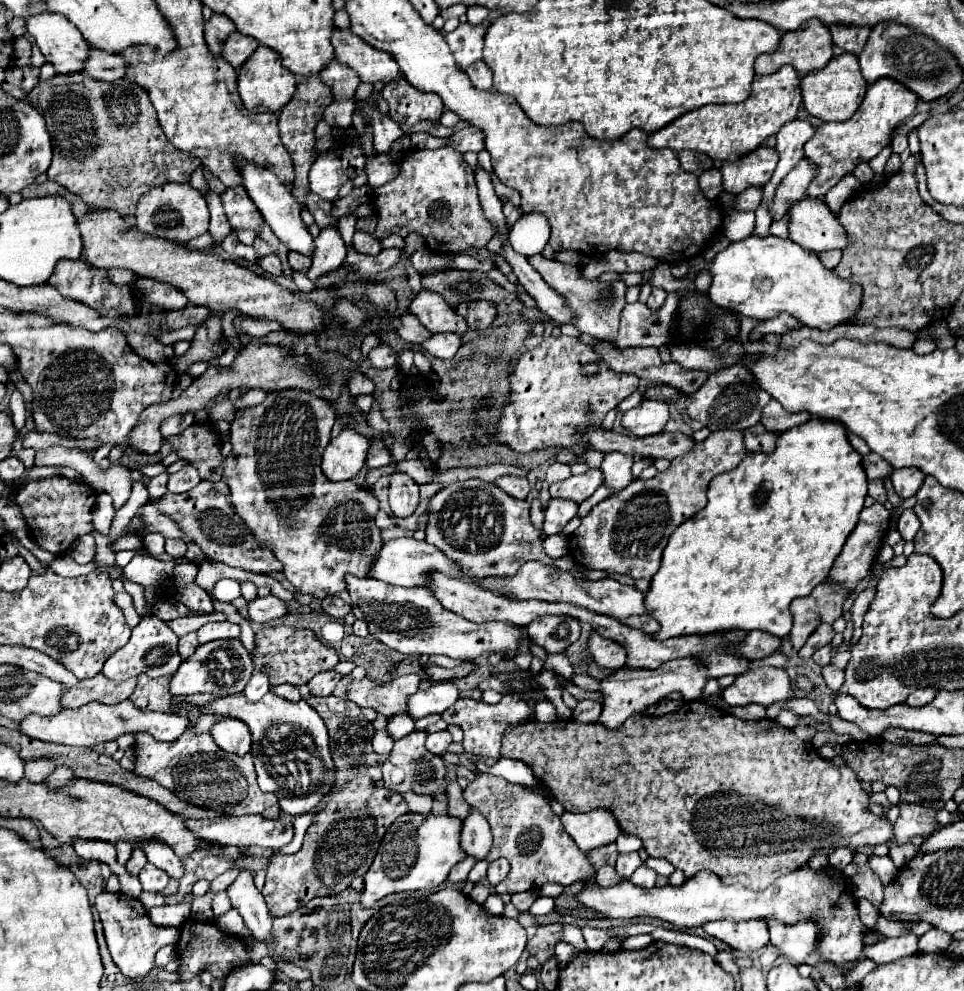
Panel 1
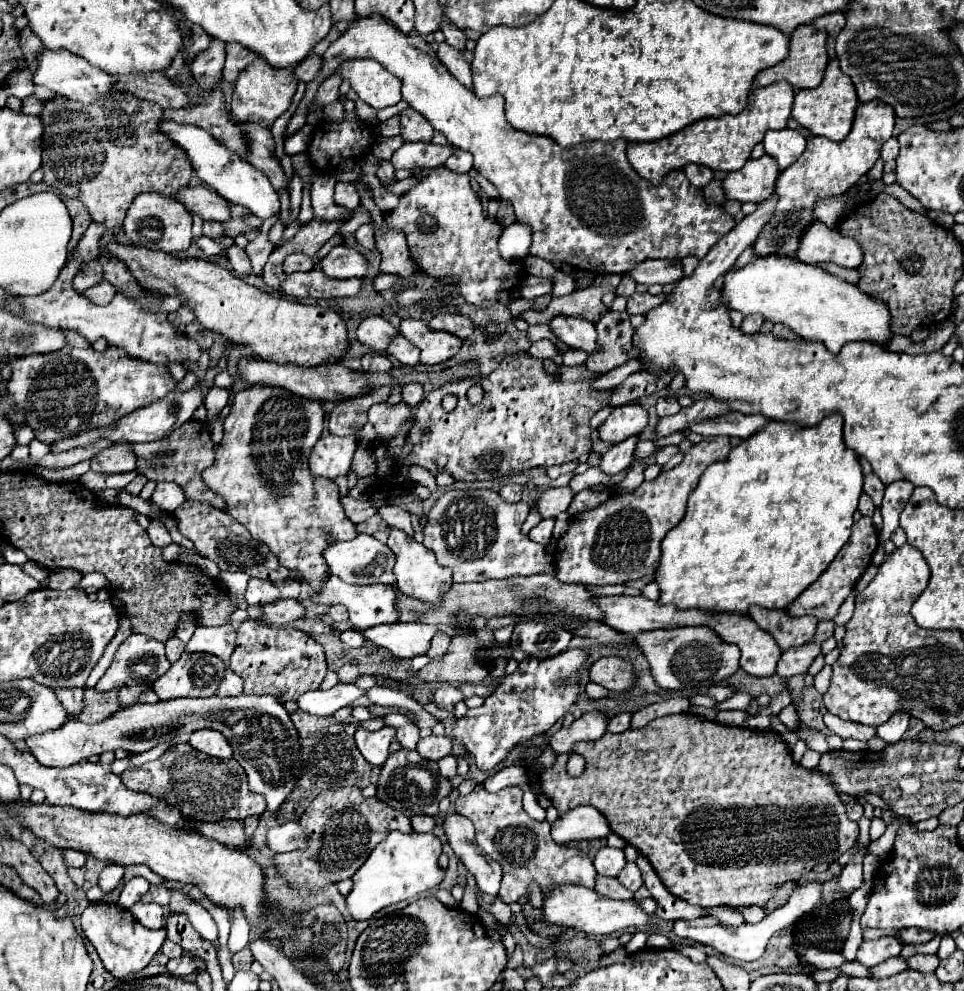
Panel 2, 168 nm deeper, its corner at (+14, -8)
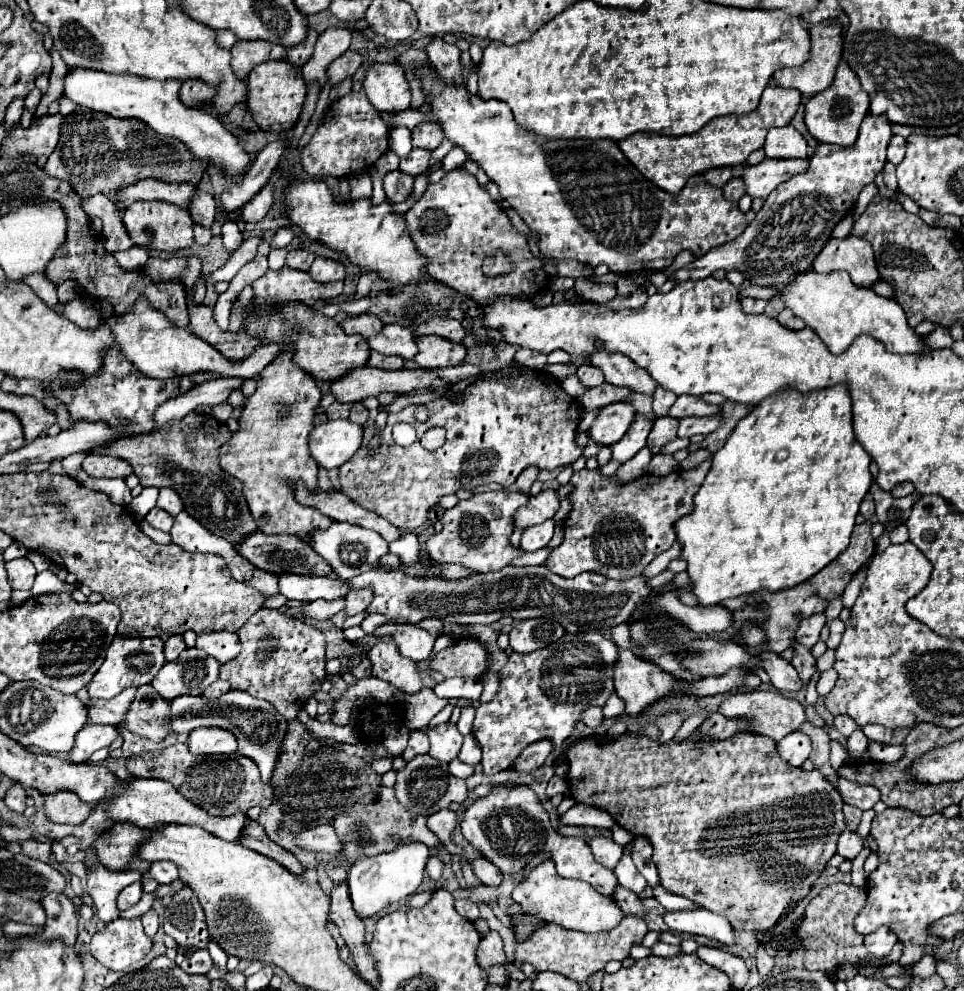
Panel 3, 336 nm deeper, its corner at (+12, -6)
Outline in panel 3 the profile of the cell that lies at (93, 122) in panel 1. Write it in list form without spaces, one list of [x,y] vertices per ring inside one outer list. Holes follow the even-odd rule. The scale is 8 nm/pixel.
[[[79,106],[79,110],[63,118],[59,144],[49,156],[45,172],[69,182],[81,198],[105,194],[109,200],[119,202],[119,192],[125,186],[145,178],[197,184],[205,166],[203,162],[195,162],[179,140],[155,134],[137,118],[111,118],[109,114]]]

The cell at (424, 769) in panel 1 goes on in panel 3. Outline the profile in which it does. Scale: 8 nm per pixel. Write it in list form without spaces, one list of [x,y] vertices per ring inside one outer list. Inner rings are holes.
[[[429,754],[415,756],[405,764],[403,770],[397,772],[397,782],[393,786],[397,794],[397,802],[403,804],[405,808],[411,808],[417,814],[431,816],[443,808],[447,808],[451,802],[463,802],[467,798],[467,786],[465,780],[459,780],[451,776],[449,768],[445,762],[437,762]]]

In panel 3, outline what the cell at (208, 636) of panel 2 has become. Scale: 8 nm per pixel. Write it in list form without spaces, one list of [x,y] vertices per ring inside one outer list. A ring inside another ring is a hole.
[[[219,630],[219,632],[203,632],[197,634],[195,648],[203,650],[205,654],[217,658],[221,664],[233,660],[241,652],[241,642],[235,632]]]

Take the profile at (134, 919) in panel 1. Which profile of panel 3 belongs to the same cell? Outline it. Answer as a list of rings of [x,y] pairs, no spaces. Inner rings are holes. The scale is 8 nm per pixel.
[[[117,918],[91,938],[89,952],[109,970],[127,970],[141,962],[153,948],[153,938],[143,932],[141,920]]]

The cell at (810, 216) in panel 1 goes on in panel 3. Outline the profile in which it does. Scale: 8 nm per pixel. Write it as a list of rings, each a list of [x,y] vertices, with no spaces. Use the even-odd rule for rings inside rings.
[[[847,236],[843,240],[829,238],[823,250],[815,256],[813,270],[845,270],[857,286],[871,286],[875,280],[879,280],[871,244],[855,236]]]

